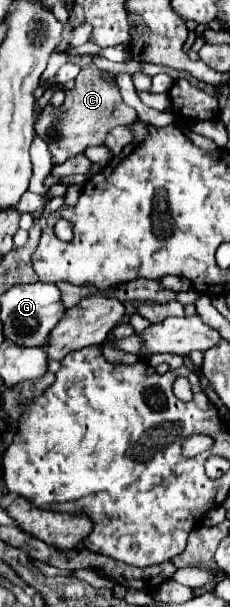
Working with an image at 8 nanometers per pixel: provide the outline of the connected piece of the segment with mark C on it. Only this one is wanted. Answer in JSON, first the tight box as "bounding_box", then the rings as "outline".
{"bounding_box":[36,65,138,165],"outline":[[[96,65],[84,67],[76,77],[74,87],[64,93],[66,93],[64,103],[60,107],[46,103],[40,121],[36,123],[36,131],[48,143],[56,165],[64,163],[70,157],[76,157],[88,147],[102,145],[106,135],[116,125],[130,125],[138,119],[138,113],[122,101],[122,95],[118,93],[116,77],[114,75],[106,77],[104,71],[100,71]]]}

